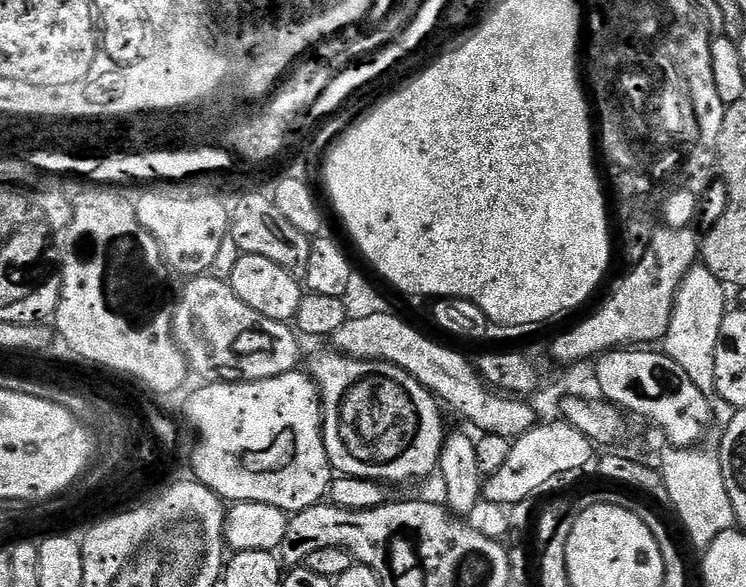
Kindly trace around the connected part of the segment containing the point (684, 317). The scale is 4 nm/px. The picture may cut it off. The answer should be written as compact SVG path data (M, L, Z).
M703 266L691 268L682 282L674 302L674 314L670 318L668 332L662 341L662 350L690 377L690 382L709 398L716 396L714 382L714 358L720 341L722 322L730 305L724 297L726 286L710 270Z

